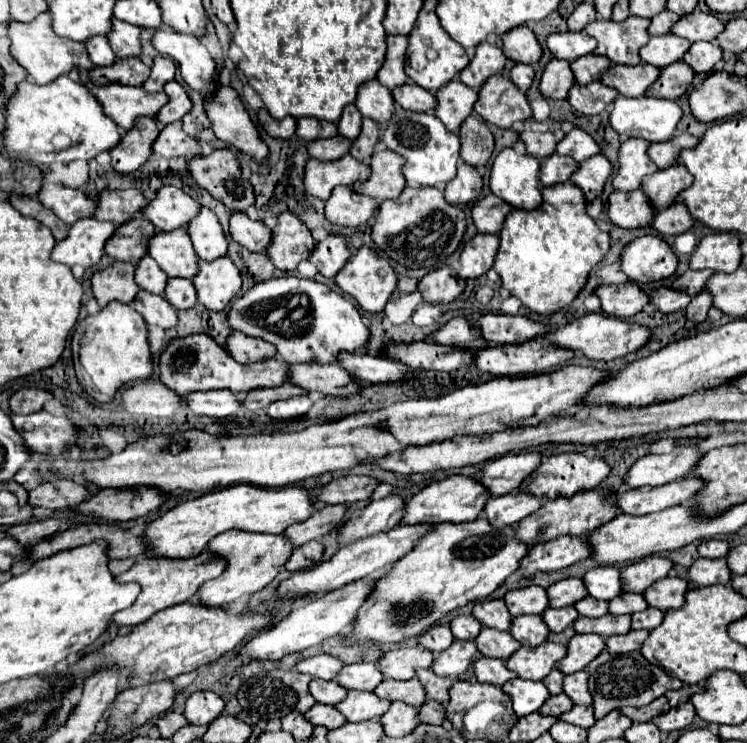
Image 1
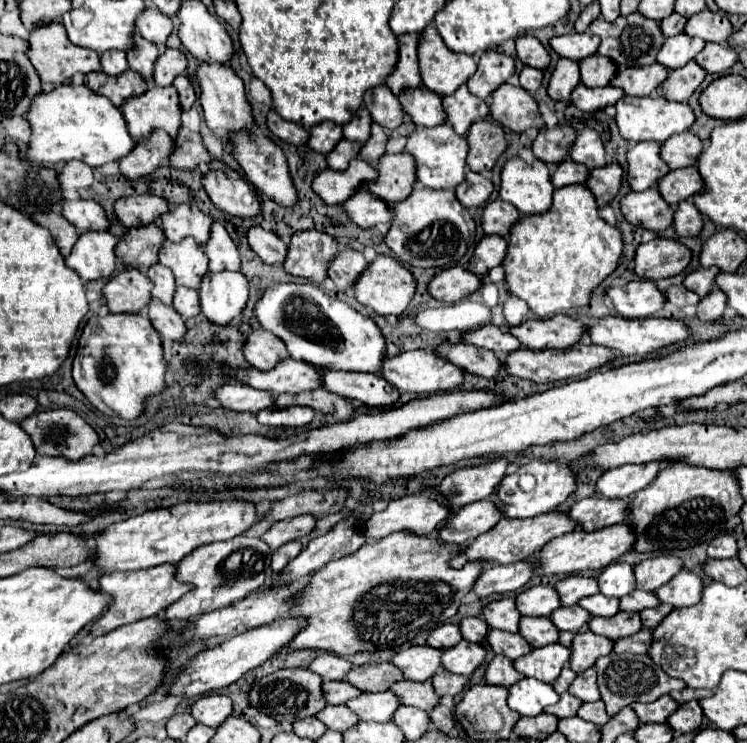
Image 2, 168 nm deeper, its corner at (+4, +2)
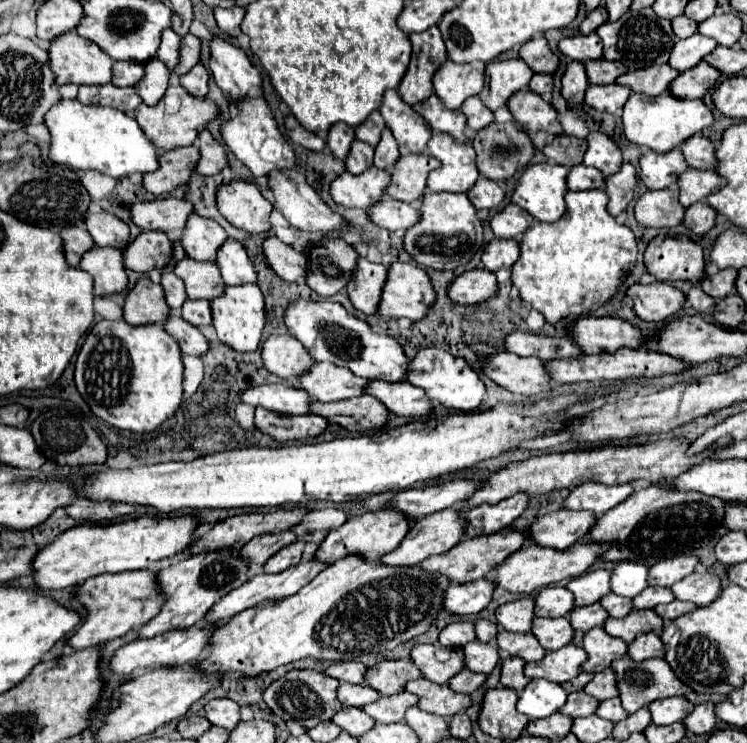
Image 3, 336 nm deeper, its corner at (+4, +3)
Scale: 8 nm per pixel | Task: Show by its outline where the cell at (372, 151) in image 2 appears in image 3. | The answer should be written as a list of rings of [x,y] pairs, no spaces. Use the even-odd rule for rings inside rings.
[[[385,128],[385,134],[381,134],[381,142],[375,148],[375,166],[381,170],[391,170],[399,156],[399,144],[395,144],[391,130]]]

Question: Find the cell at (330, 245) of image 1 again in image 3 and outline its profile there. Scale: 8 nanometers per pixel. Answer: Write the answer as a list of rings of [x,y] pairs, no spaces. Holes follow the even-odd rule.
[[[359,258],[357,274],[351,278],[347,288],[353,306],[367,316],[377,314],[385,280],[387,268],[383,264],[373,264],[365,258]]]

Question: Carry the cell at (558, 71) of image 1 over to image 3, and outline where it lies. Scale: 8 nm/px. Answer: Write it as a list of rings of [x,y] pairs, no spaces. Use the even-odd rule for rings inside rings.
[[[571,62],[563,74],[563,98],[567,102],[573,102],[573,104],[581,104],[583,98],[585,98],[585,90],[589,86],[589,80],[585,76],[585,68],[583,68],[583,62]]]

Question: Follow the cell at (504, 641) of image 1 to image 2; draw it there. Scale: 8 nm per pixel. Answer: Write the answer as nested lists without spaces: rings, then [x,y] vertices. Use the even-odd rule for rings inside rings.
[[[489,629],[487,643],[493,649],[493,653],[501,653],[509,659],[517,659],[531,651],[529,643],[525,643],[525,639],[519,633],[509,633],[509,631],[501,631],[501,629]]]

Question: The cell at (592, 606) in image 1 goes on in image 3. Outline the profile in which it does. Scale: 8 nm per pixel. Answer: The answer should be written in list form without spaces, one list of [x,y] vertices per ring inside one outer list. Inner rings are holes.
[[[607,594],[601,600],[601,604],[605,606],[605,610],[609,610],[609,616],[613,616],[613,618],[623,618],[623,616],[627,616],[635,608],[631,598],[617,596],[617,594]]]

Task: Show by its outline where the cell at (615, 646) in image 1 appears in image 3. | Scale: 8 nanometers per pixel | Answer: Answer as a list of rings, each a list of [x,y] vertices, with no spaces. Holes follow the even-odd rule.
[[[641,634],[629,644],[629,658],[643,662],[649,658],[665,658],[663,642],[657,634]]]

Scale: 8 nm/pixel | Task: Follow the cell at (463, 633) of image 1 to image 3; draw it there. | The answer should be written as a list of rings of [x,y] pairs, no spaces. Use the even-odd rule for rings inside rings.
[[[477,620],[475,630],[477,630],[477,638],[481,642],[491,642],[499,634],[499,624],[495,624],[491,620]]]

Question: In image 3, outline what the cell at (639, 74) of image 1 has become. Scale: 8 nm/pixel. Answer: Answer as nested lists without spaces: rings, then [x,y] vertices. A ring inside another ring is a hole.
[[[661,64],[661,66],[649,66],[649,68],[635,70],[635,72],[627,72],[621,78],[617,78],[617,84],[629,86],[633,92],[659,96],[665,90],[669,90],[671,82],[677,76],[679,72],[675,68],[671,68],[669,64]]]

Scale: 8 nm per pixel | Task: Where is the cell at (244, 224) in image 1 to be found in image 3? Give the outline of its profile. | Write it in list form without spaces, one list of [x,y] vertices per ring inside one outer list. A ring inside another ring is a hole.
[[[267,238],[263,244],[265,256],[269,266],[275,270],[275,274],[287,282],[305,280],[307,276],[307,258],[305,254],[299,254],[295,248],[283,244],[279,238]]]

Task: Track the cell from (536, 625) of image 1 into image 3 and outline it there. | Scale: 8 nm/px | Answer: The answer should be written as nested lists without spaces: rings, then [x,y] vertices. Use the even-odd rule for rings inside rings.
[[[535,618],[531,630],[547,652],[559,650],[573,640],[573,626],[567,618]]]

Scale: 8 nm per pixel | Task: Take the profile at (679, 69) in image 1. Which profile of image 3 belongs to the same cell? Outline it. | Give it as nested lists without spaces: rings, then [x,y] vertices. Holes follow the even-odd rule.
[[[707,62],[697,64],[695,68],[681,72],[671,82],[671,92],[677,98],[703,98],[709,88],[713,88],[721,78],[721,72]]]

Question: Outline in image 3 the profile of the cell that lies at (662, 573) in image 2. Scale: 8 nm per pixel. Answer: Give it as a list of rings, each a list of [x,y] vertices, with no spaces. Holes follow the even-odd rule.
[[[697,556],[665,558],[649,568],[649,584],[651,586],[673,586],[675,582],[695,572],[697,564],[699,564]]]

